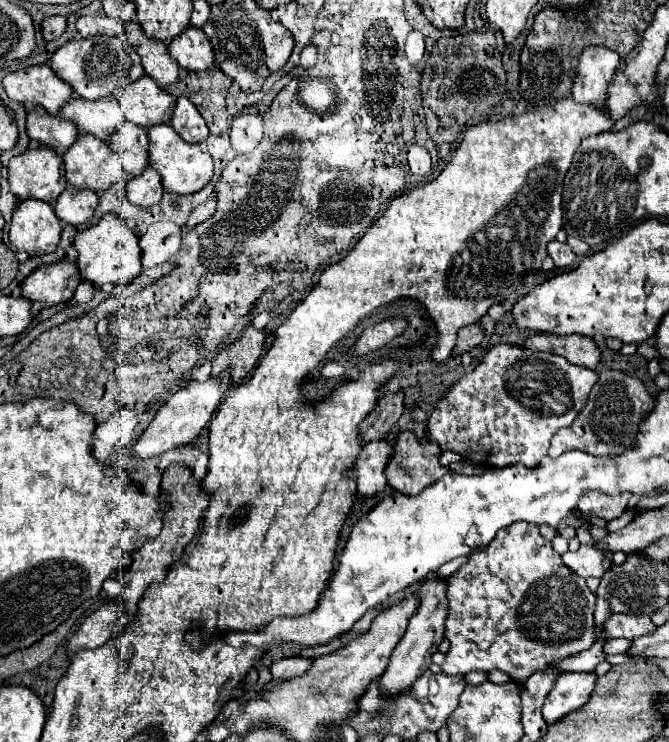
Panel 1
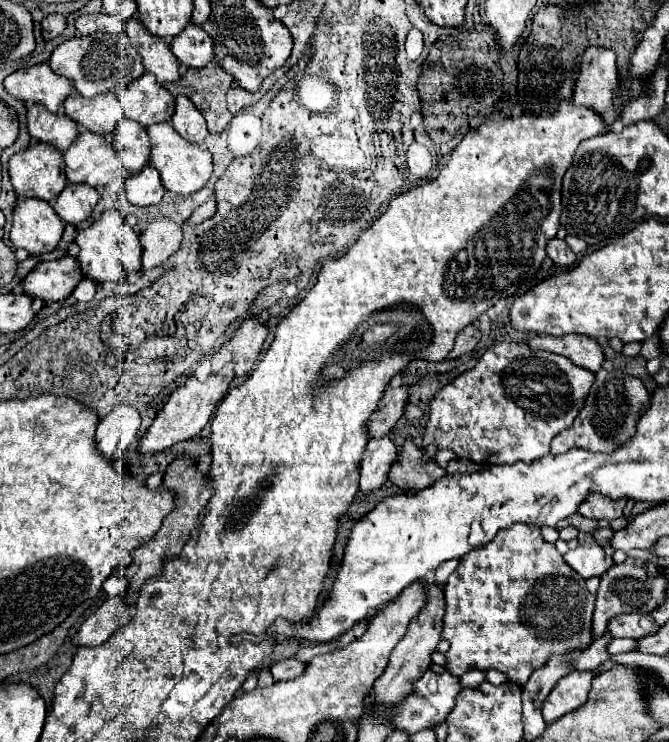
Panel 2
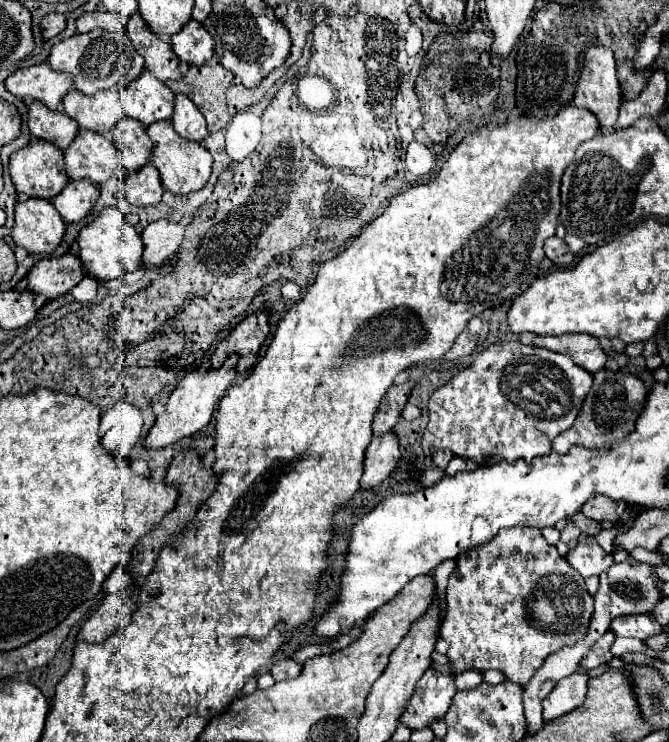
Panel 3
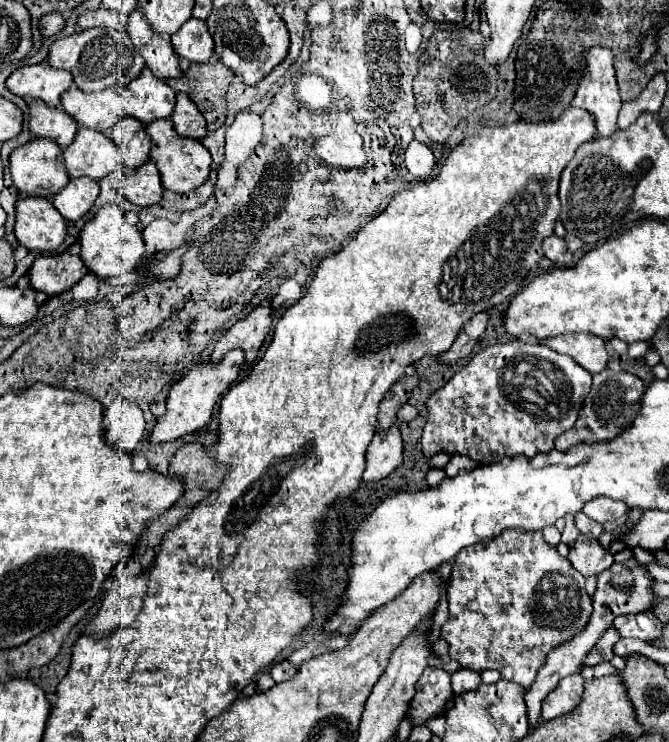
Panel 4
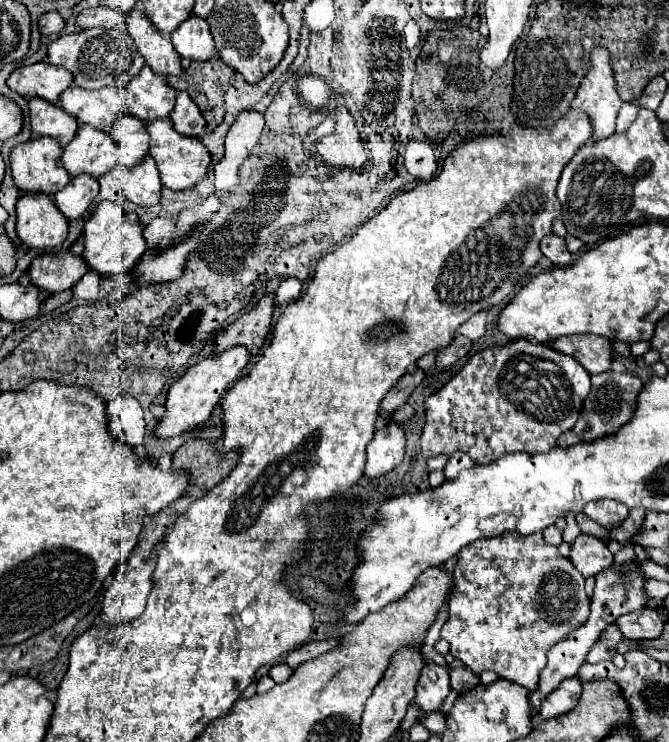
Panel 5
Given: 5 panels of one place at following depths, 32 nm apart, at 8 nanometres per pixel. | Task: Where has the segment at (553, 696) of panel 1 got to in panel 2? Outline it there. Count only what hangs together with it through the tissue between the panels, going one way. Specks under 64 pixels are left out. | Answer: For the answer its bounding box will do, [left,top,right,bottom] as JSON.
[544,672,594,722]

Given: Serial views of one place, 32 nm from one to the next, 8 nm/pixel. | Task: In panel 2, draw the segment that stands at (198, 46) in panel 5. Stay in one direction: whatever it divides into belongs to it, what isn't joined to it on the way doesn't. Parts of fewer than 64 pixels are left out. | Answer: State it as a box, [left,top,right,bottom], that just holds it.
[170,22,214,68]

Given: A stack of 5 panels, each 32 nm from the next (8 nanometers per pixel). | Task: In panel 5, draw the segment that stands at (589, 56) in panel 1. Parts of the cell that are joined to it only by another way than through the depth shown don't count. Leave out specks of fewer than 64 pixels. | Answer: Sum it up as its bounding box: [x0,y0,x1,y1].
[572,48,622,144]

